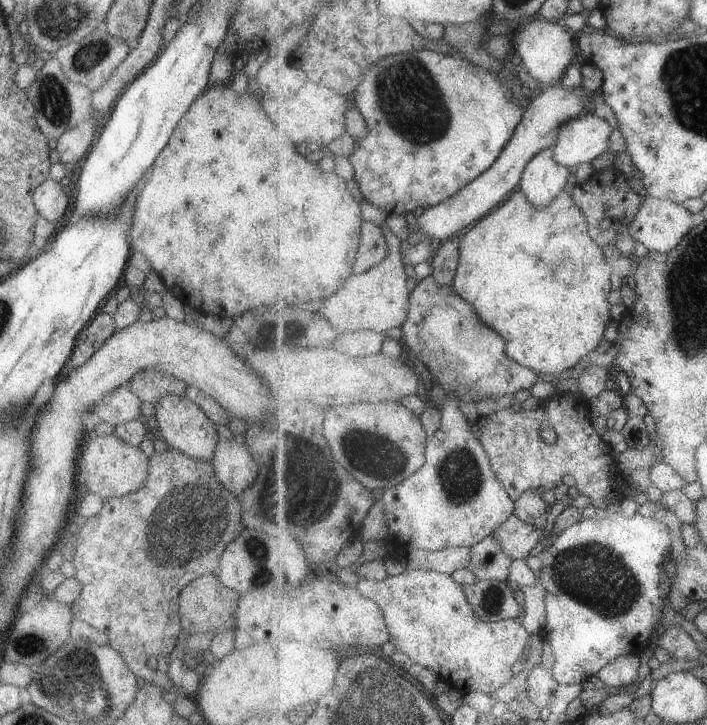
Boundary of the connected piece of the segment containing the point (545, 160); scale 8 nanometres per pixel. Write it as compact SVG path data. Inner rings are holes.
M554 147L545 148L527 162L519 187L531 204L547 206L565 190L572 172L567 166L559 164Z

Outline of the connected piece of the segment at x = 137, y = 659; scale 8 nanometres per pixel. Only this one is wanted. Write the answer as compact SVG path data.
M168 447L160 453L155 452L148 459L145 484L137 492L107 498L101 510L87 518L79 526L79 532L71 537L72 540L77 538L72 563L74 579L81 587L77 600L69 605L72 616L102 632L107 637L108 645L119 652L127 668L137 678L163 691L177 692L166 674L147 667L147 658L157 660L159 656L169 656L182 632L178 612L181 589L197 577L215 573L219 555L243 529L238 496L218 482L212 463L193 460Z

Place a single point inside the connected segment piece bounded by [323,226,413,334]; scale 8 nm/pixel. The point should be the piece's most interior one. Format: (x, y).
(379, 299)

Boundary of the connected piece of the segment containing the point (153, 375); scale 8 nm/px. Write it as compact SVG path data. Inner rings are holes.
M141 371L134 375L128 385L140 402L155 404L166 394L185 394L186 384L174 376L158 371Z

